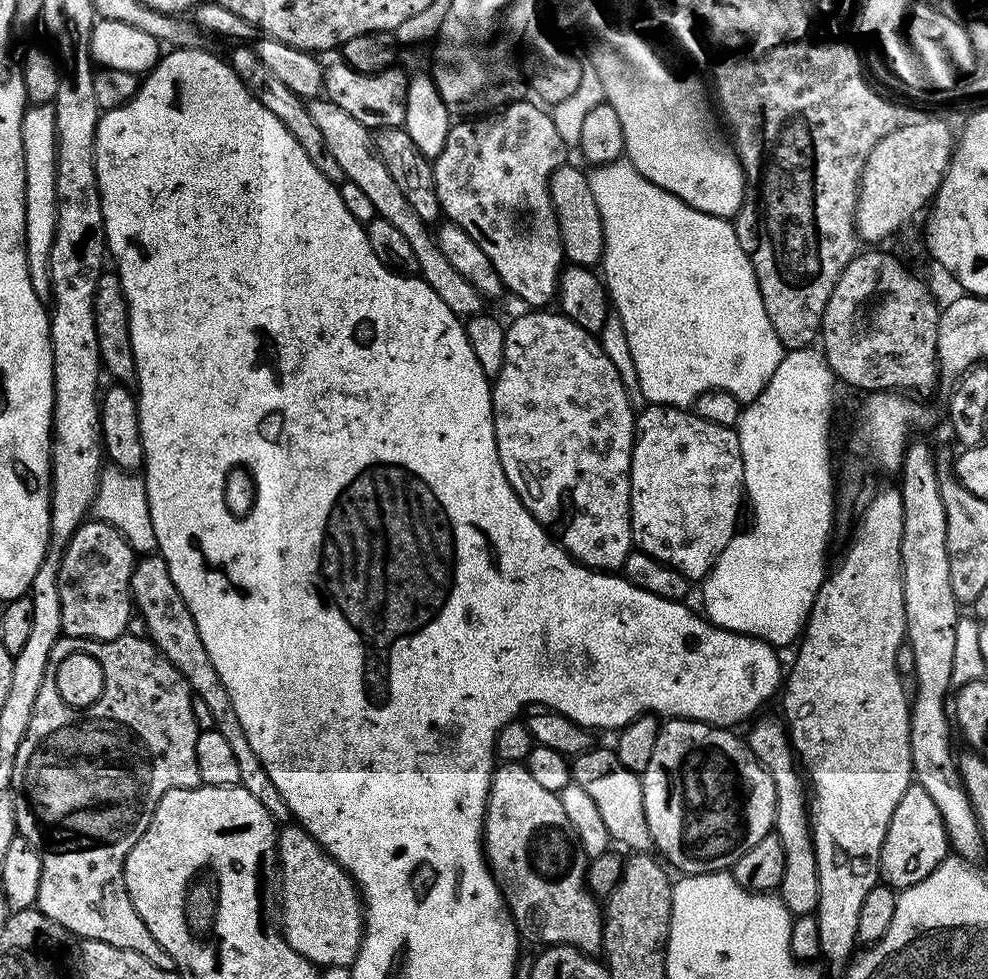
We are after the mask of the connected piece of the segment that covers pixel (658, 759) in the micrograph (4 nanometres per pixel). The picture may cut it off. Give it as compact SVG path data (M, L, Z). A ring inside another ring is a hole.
M668 718L661 723L660 733L654 742L654 755L646 765L640 785L652 848L673 869L676 867L677 873L697 876L731 869L738 858L750 850L750 846L762 842L762 838L773 831L776 823L774 782L756 761L747 743L732 732L735 731L724 726L703 724L700 720Z

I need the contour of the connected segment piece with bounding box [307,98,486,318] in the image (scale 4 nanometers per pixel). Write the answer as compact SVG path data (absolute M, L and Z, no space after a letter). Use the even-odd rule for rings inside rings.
M317 98L307 101L308 113L310 118L314 118L314 126L318 126L322 133L322 142L326 142L326 150L334 154L334 162L342 166L344 180L354 182L354 186L360 187L364 193L370 197L370 202L374 205L377 217L390 226L395 226L400 233L410 242L414 249L414 258L418 258L418 276L419 279L426 281L430 290L450 306L452 313L461 318L469 316L478 316L485 311L485 297L480 295L454 266L450 266L450 261L446 254L436 244L436 237L430 231L429 225L425 224L422 218L418 218L417 212L410 210L410 202L406 202L406 197L402 194L402 189L398 187L398 182L390 178L390 170L382 162L379 152L376 151L374 136L370 129L358 118L353 118L347 110L342 110L338 102L327 98Z

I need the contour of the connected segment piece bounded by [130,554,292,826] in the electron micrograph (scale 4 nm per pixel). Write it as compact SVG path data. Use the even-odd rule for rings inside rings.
M144 554L137 559L132 577L130 590L135 611L144 619L143 631L147 639L155 644L156 649L168 659L186 678L192 687L193 696L202 698L206 706L210 706L210 714L214 717L214 730L226 738L231 747L234 759L238 762L240 775L239 787L251 794L257 802L262 802L266 810L276 821L283 826L292 820L290 806L286 806L286 798L278 794L274 782L270 782L270 774L258 762L258 754L254 754L250 741L246 738L246 730L242 730L242 722L238 722L238 714L234 714L234 706L230 702L230 694L226 694L226 686L222 686L222 678L218 678L218 670L214 670L214 662L210 662L210 654L206 654L206 646L202 646L202 637L198 634L198 626L194 626L194 618L182 602L182 594L178 594L178 586L170 578L170 570L166 570L166 562L158 554ZM148 631L148 632L147 632Z

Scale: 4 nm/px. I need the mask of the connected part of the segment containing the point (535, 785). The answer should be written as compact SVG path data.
M501 763L499 767L493 771L492 785L488 791L488 809L484 815L484 854L488 858L488 867L492 870L492 876L495 878L496 884L500 888L500 892L504 896L504 900L507 902L509 910L512 912L512 920L516 924L516 930L521 941L528 943L529 940L532 944L540 944L539 946L565 944L571 948L577 948L579 952L585 954L596 954L603 949L604 918L602 915L602 908L598 903L597 897L593 896L586 887L589 857L584 855L584 849L580 847L572 829L568 827L566 810L562 810L562 802L560 801L559 795L542 787L538 781L531 776L527 763Z

